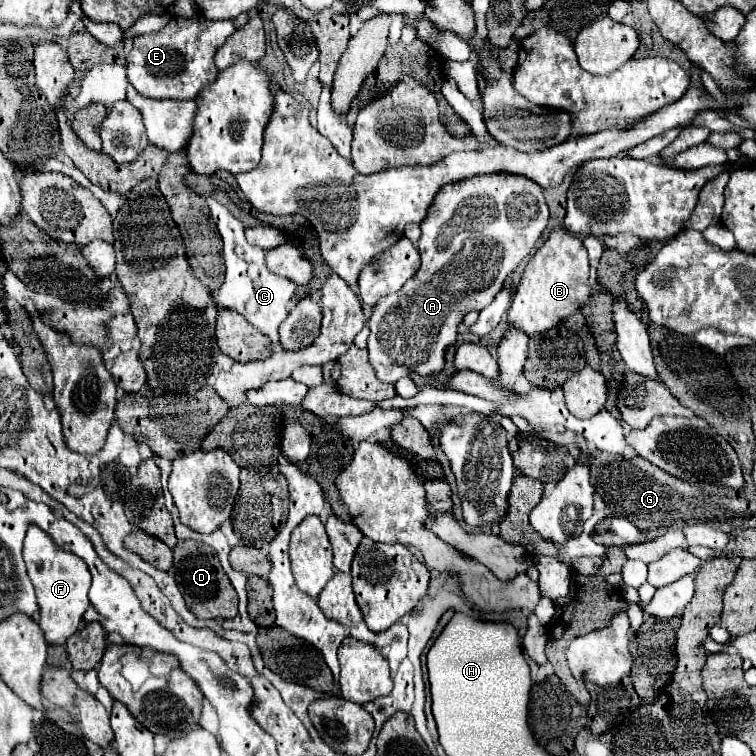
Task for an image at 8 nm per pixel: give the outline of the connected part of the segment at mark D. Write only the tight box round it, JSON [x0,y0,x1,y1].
[175,539,237,619]

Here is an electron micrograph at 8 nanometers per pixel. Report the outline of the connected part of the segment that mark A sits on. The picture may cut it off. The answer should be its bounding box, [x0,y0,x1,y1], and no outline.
[369,173,549,383]

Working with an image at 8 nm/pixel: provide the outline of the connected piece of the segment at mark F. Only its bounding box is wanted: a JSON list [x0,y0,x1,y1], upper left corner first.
[23,525,91,645]

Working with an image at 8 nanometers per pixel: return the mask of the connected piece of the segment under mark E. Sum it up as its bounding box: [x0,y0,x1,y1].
[127,13,235,99]

